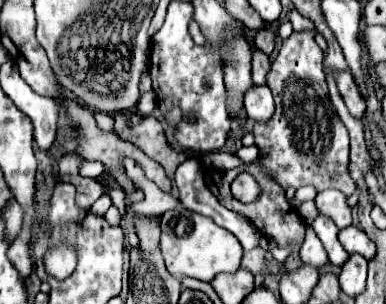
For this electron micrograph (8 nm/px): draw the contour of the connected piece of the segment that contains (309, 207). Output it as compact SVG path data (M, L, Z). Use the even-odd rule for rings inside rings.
M304 202L304 204L298 208L298 214L300 214L300 218L302 218L306 224L310 224L312 218L316 218L318 208L316 208L314 202Z

